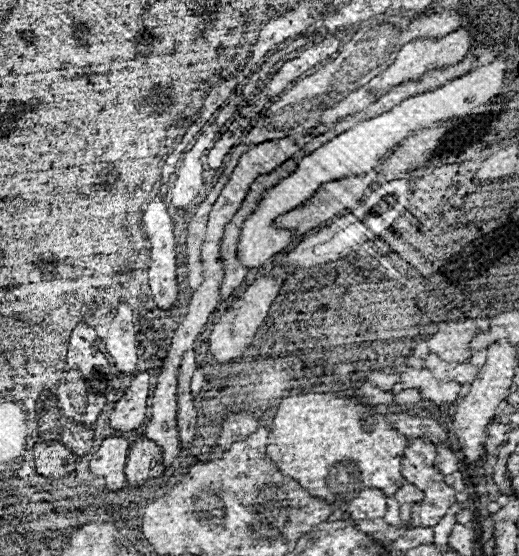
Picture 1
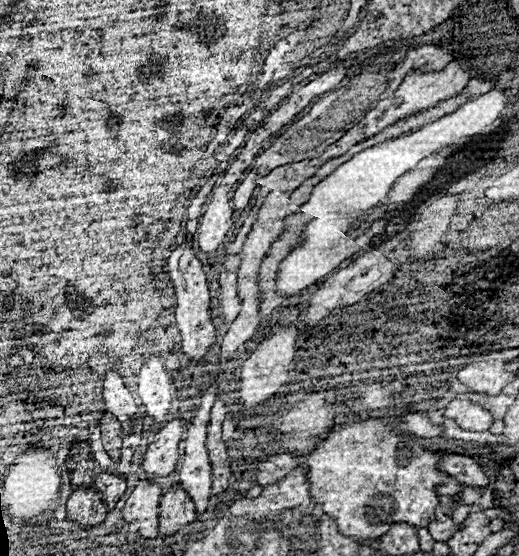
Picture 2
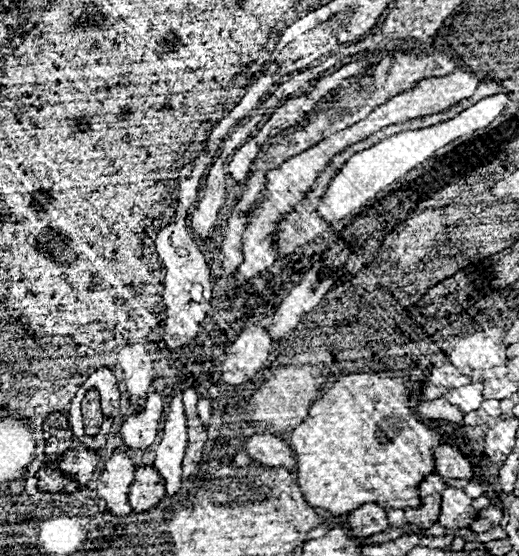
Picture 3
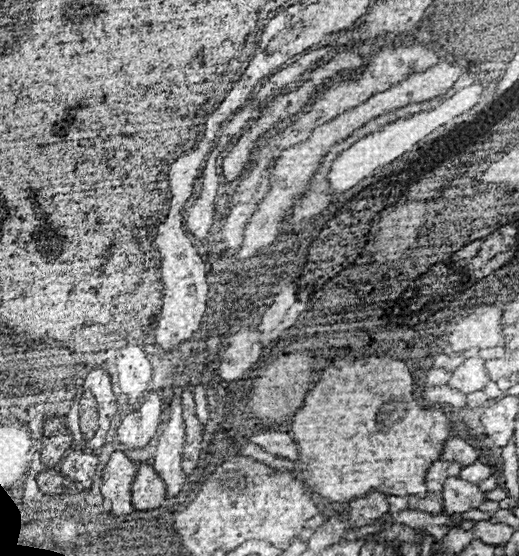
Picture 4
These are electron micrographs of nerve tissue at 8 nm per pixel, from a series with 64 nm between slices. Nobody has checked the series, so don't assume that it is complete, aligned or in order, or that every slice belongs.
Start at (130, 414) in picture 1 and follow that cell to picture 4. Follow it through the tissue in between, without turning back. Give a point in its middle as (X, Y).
(138, 428)

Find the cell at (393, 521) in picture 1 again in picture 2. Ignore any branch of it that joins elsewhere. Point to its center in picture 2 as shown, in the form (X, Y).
(427, 541)

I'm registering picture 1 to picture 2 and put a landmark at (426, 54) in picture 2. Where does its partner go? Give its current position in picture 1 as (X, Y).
(420, 32)

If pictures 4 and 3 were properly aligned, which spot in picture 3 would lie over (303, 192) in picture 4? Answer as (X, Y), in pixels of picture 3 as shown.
(311, 205)

